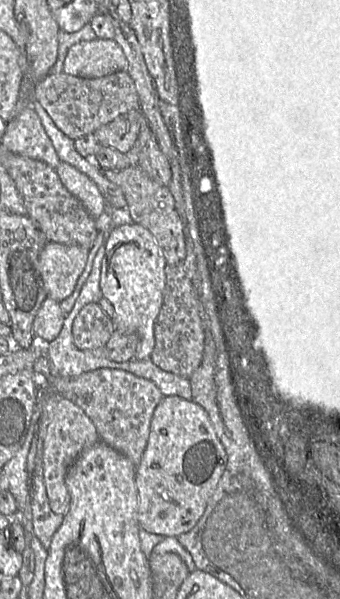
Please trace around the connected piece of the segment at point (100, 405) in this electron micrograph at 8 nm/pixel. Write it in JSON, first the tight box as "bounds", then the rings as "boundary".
{"bounds":[33,355,163,467],"boundary":[[[46,355],[35,360],[33,371],[44,384],[79,406],[92,421],[100,440],[126,456],[136,467],[146,448],[155,408],[163,398],[151,381],[120,369],[100,368],[75,377],[62,377]]]}

